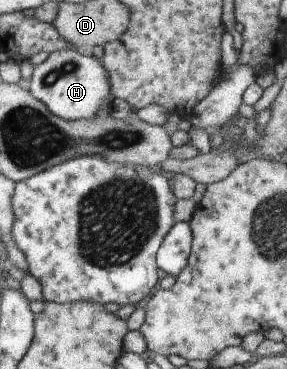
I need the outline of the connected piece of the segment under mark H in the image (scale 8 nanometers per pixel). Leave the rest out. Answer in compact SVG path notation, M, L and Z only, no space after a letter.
M71 47L50 52L41 64L34 66L25 86L51 114L70 121L94 117L108 108L112 98L108 74L100 61L91 54L79 54Z

